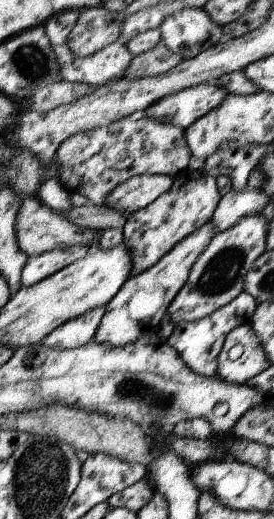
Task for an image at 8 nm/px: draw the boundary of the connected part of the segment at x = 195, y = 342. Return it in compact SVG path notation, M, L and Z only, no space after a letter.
M243 291L232 302L218 308L218 310L201 320L178 322L170 338L165 340L166 344L176 350L182 361L189 367L189 370L194 370L196 374L206 376L206 378L214 378L214 376L217 376L218 356L228 332L236 326L241 326L242 323L250 324L256 308L256 300Z

